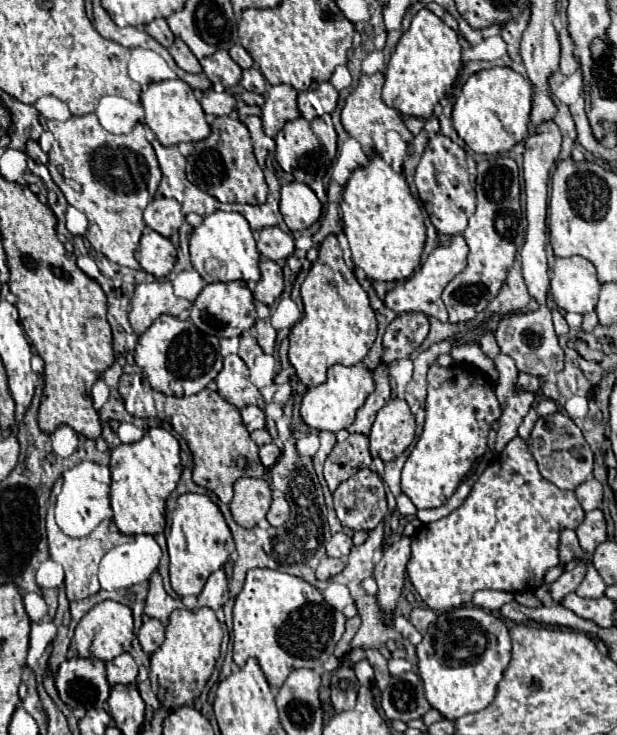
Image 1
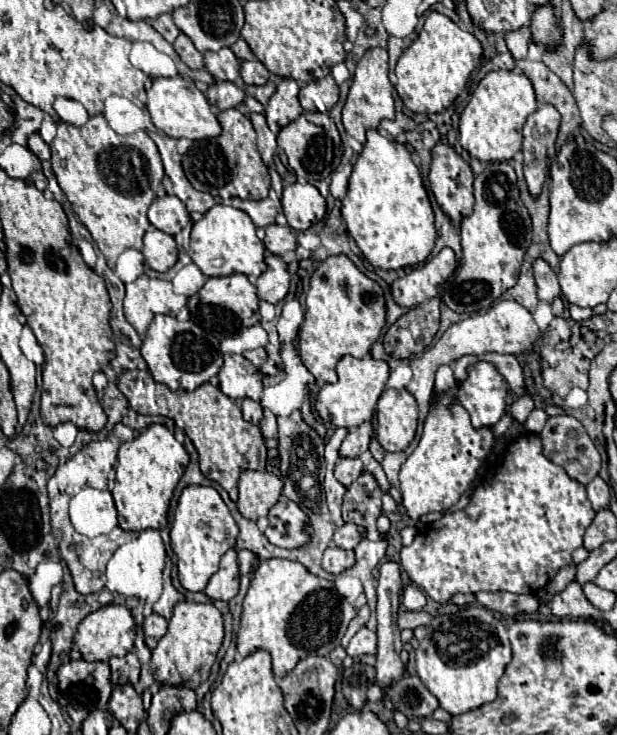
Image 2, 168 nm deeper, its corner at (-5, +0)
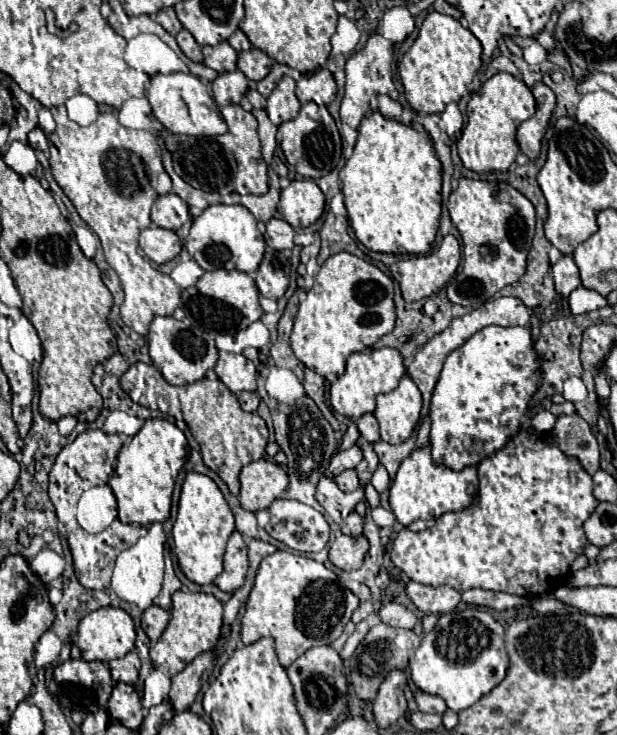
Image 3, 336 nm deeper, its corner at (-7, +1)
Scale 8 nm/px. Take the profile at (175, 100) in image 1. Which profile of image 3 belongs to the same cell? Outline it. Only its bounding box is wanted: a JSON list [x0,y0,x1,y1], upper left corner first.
[146,72,228,136]

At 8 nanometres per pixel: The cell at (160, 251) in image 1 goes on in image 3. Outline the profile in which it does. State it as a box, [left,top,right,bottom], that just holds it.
[140,224,182,264]

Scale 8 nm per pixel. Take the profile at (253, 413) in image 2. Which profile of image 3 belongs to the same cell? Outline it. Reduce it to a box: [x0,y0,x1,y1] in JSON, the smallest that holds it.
[238,392,260,412]

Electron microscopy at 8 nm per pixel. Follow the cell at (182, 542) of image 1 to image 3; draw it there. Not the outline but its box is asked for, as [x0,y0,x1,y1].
[172,472,234,584]

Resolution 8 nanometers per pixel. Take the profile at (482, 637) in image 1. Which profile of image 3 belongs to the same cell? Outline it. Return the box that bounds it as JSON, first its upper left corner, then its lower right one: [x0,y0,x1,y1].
[410,608,508,712]

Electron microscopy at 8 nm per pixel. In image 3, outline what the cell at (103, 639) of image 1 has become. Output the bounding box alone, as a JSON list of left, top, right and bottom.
[75,606,136,662]

